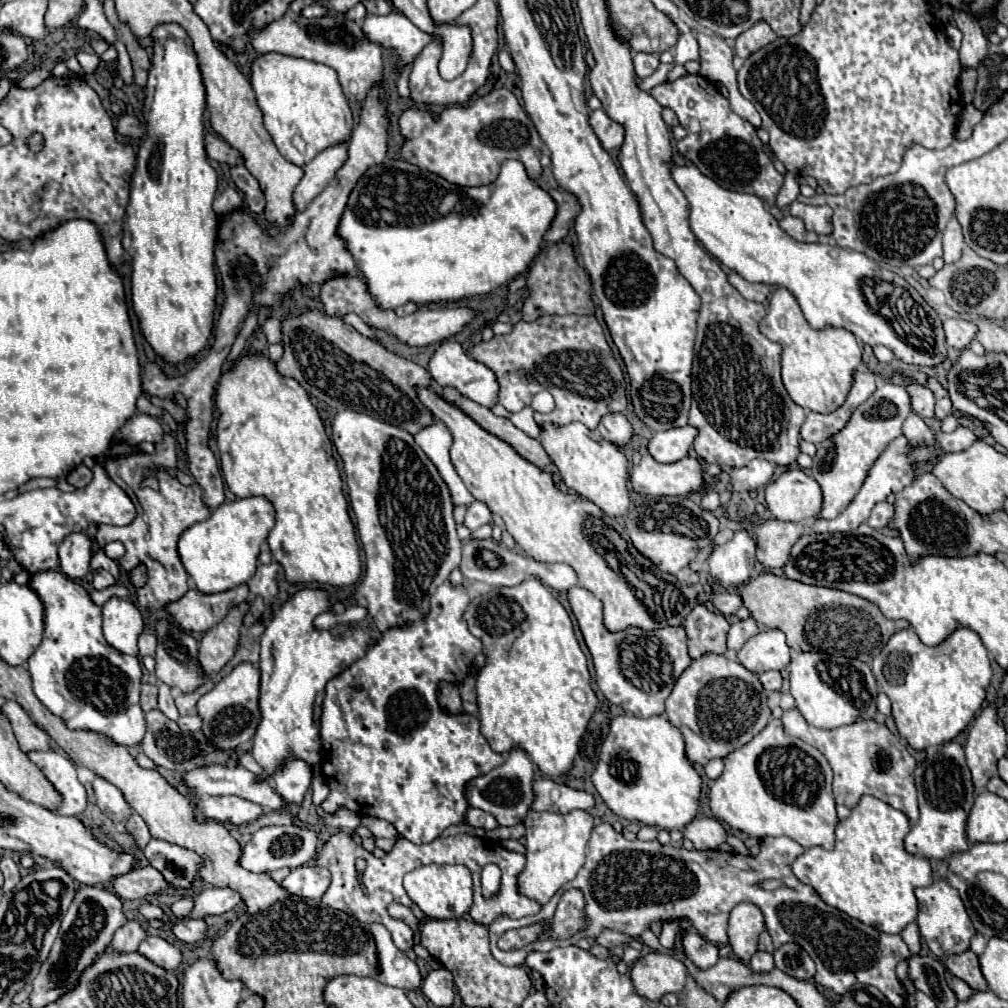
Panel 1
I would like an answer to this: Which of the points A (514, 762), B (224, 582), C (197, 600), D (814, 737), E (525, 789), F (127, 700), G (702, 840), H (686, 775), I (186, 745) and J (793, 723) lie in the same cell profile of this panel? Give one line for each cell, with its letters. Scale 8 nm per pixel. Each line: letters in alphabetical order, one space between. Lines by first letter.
A E
B
C
D J
F
G
H
I

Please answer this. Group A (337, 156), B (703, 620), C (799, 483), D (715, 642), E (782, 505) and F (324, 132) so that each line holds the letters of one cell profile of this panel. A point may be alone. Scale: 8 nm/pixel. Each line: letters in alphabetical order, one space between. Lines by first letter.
A
B D
C E
F

